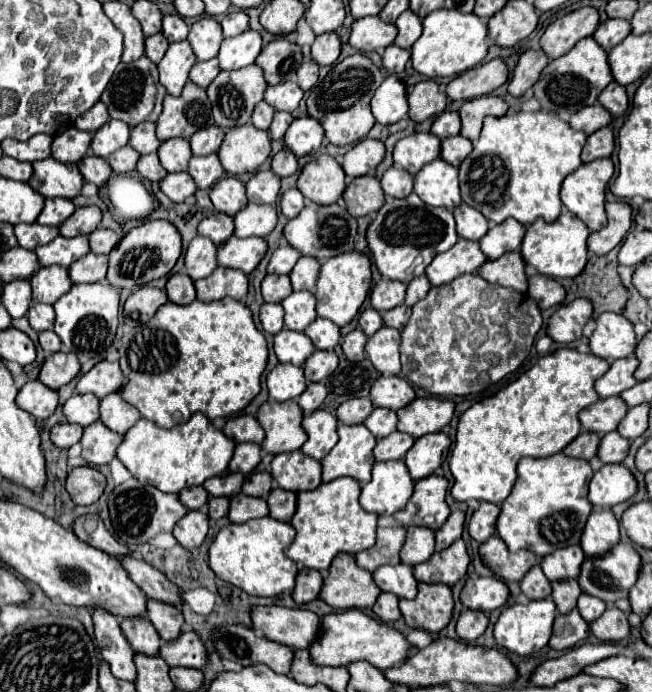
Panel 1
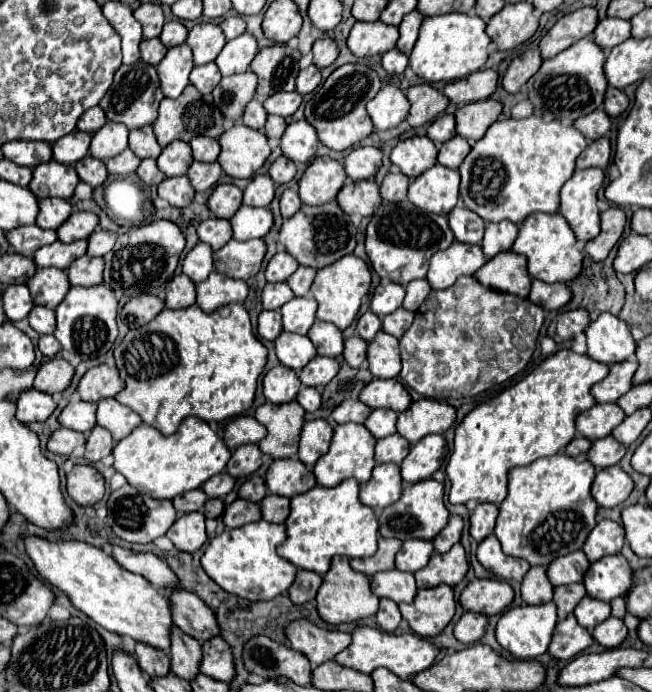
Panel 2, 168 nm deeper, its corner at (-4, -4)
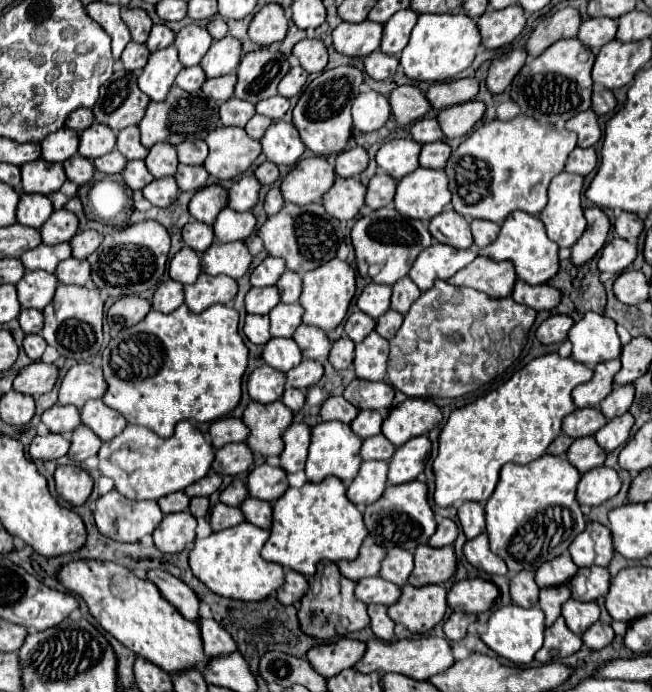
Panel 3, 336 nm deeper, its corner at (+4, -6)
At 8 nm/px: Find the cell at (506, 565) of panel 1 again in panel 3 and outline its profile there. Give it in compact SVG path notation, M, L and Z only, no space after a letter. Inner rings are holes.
M485 533L467 541L463 547L463 553L475 569L481 569L489 575L507 575L507 565L503 563L503 559L499 559L499 557L495 557L495 553L491 553Z

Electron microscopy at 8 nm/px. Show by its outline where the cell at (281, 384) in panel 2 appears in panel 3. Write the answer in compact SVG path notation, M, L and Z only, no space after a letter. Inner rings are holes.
M269 365L257 367L247 383L247 391L253 401L257 403L273 403L281 399L285 387L285 373L279 369L273 369Z

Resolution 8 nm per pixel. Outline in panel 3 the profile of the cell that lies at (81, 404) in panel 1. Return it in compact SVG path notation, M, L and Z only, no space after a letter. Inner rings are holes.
M53 405L41 415L41 421L51 433L71 435L81 425L81 415L75 405Z

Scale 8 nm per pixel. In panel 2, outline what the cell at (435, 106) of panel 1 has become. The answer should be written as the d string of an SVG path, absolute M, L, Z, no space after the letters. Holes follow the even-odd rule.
M429 83L409 87L407 89L407 99L411 103L411 109L409 109L409 115L407 115L405 121L411 127L431 123L449 105L447 97L443 97L443 93L433 89Z

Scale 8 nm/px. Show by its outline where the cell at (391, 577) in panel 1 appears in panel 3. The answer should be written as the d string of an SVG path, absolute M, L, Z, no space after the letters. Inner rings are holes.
M369 577L361 579L355 587L355 595L363 603L381 603L381 605L393 605L401 597L401 587L383 579L383 577Z

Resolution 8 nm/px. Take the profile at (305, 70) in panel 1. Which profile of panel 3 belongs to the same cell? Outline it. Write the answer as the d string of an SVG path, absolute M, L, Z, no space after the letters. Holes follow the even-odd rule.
M293 67L293 69L281 79L281 83L279 83L279 95L287 97L287 99L299 95L301 89L303 89L303 85L305 85L305 81L307 81L307 71L303 71L301 67Z

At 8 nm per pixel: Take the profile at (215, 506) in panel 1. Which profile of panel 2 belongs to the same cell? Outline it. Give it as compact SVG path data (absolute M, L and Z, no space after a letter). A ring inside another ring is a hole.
M207 499L205 507L203 507L203 513L205 513L205 517L217 519L217 517L223 515L223 509L225 509L225 505L223 505L221 499Z

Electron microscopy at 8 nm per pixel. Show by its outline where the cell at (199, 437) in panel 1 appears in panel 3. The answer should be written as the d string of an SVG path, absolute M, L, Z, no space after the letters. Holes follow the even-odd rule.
M179 421L169 439L159 439L149 429L127 425L121 435L101 445L97 457L99 471L115 481L115 489L119 493L129 499L157 501L159 497L183 491L191 483L205 477L215 459L215 449L205 441L197 427L193 427L189 421Z

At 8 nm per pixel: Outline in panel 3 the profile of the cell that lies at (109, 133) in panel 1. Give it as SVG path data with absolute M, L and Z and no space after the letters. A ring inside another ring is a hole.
M93 123L89 129L85 129L79 137L79 153L87 159L97 159L103 157L107 153L111 153L115 149L117 143L117 135L113 133L111 127L101 125L101 123Z

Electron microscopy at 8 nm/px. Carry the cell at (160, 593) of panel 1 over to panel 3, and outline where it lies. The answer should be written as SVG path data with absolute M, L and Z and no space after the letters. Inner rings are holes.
M199 617L197 625L203 637L203 651L207 657L235 651L235 641L231 641L231 635L223 627L219 627L213 619Z

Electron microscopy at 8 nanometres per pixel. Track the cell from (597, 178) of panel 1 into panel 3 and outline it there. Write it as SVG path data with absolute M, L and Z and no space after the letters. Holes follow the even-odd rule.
M559 173L549 185L549 203L541 211L547 235L559 247L571 247L583 235L587 221L581 209L583 177L573 173Z

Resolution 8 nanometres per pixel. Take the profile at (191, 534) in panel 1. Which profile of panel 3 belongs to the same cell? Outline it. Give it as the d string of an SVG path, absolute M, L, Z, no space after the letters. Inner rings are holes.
M189 511L169 513L153 531L153 541L163 553L179 553L195 541L197 521Z

